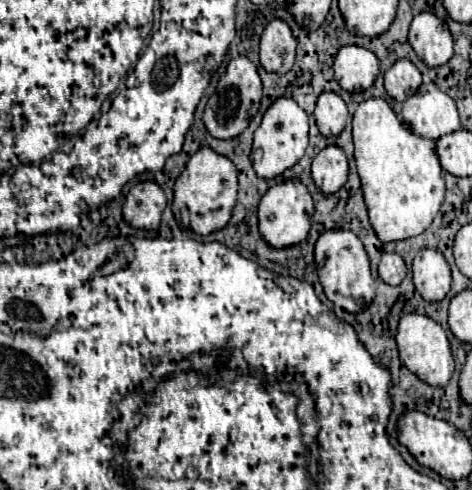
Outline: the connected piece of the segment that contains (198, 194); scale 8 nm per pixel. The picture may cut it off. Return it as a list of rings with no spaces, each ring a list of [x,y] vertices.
[[[201,148],[199,152],[195,152],[191,156],[183,174],[177,178],[171,208],[173,208],[177,222],[181,220],[181,212],[187,210],[189,228],[195,234],[205,236],[205,234],[217,232],[217,230],[227,226],[231,212],[235,208],[235,202],[237,202],[237,170],[235,170],[235,164],[229,158],[217,154],[211,148]]]

